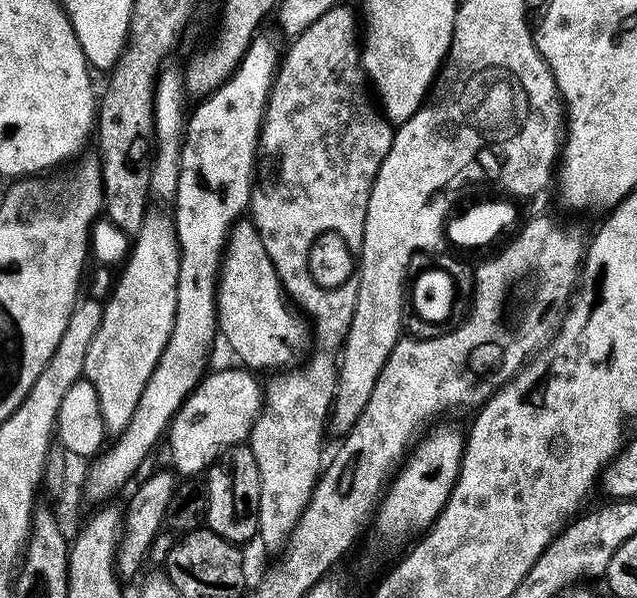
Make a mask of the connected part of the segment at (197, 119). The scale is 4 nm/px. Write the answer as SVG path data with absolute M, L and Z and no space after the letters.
M255 37L246 54L243 56L241 62L235 67L233 74L221 83L213 92L207 102L202 103L194 112L194 115L189 115L188 121L184 126L184 137L182 139L182 148L178 151L178 187L173 192L172 201L174 201L174 218L172 217L172 229L175 238L178 239L178 291L176 292L176 316L174 317L174 327L172 328L172 336L168 340L168 344L164 348L164 352L160 356L160 360L156 364L156 368L152 372L152 376L148 380L148 384L144 388L144 392L140 396L140 400L136 404L136 412L132 412L130 419L121 427L122 435L114 442L114 447L110 451L97 455L94 467L90 470L90 475L85 475L84 478L84 494L88 499L95 498L96 501L102 502L105 498L110 498L138 469L142 466L142 461L150 454L150 449L157 444L158 441L163 441L164 435L167 433L170 419L177 414L178 409L182 407L186 397L191 394L198 387L199 382L202 381L204 375L207 373L206 357L210 354L210 341L216 338L218 334L218 303L216 301L216 289L218 286L218 276L220 267L224 259L224 251L227 246L227 239L231 236L231 231L235 228L235 223L239 221L247 213L250 205L250 196L256 185L256 159L260 154L260 135L262 132L262 124L266 116L266 101L270 99L270 89L274 86L274 76L278 72L280 65L280 50L278 54L278 46L270 38Z

